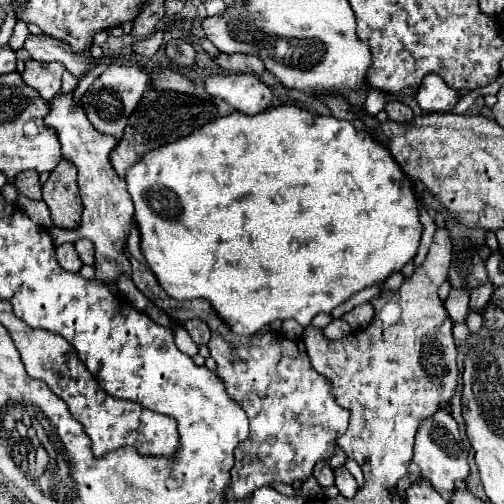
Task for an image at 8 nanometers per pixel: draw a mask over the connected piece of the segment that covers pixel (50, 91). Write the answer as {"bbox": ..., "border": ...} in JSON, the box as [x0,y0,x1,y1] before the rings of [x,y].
{"bbox":[22,59,66,100],"border":[[[34,59],[25,64],[22,80],[32,86],[42,100],[52,100],[52,96],[56,96],[56,92],[61,89],[62,74],[66,68],[58,62],[40,62]]]}

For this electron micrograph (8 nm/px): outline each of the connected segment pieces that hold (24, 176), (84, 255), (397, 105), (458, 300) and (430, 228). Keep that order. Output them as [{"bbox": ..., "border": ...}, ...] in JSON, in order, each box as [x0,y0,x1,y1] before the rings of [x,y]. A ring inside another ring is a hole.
[{"bbox":[16,172,42,200],"border":[[[22,172],[16,176],[16,188],[26,196],[26,198],[32,198],[32,200],[42,200],[42,184],[38,180],[38,172]]]},{"bbox":[74,240,94,266],"border":[[[76,240],[74,246],[76,246],[76,252],[80,254],[82,262],[88,266],[94,266],[94,244],[90,240]]]},{"bbox":[384,102,414,124],"border":[[[388,102],[388,104],[384,106],[384,110],[386,110],[388,118],[394,120],[394,122],[406,124],[406,122],[412,122],[412,120],[414,120],[414,114],[412,114],[410,106],[406,106],[406,104],[402,104],[402,102]]]},{"bbox":[444,288,470,322],"border":[[[450,288],[450,294],[444,300],[444,308],[454,322],[464,322],[466,320],[468,300],[470,300],[470,292],[466,288]]]},{"bbox":[414,208,436,266],"border":[[[420,208],[420,224],[422,224],[422,238],[420,238],[418,254],[416,254],[416,258],[414,258],[414,264],[416,264],[416,266],[420,266],[420,264],[424,262],[426,252],[428,252],[428,248],[430,248],[430,244],[432,244],[432,236],[434,236],[434,232],[436,232],[436,224],[434,224],[434,220],[430,218],[430,214],[426,212],[426,208]]]}]

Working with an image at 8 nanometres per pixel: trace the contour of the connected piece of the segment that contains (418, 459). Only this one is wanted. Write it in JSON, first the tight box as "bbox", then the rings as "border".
{"bbox":[412,408,468,496],"border":[[[438,408],[434,416],[424,420],[416,432],[416,444],[414,444],[414,458],[412,462],[420,468],[420,474],[432,482],[436,492],[442,496],[450,496],[454,490],[464,488],[464,482],[468,478],[468,462],[466,462],[466,450],[460,440],[458,424],[450,416],[448,408]]]}

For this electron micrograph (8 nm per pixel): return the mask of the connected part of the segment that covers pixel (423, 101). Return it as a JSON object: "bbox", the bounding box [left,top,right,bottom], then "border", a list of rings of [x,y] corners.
{"bbox":[416,74,458,112],"border":[[[428,74],[416,92],[416,102],[424,112],[450,112],[458,102],[458,92],[448,88],[440,76]]]}

